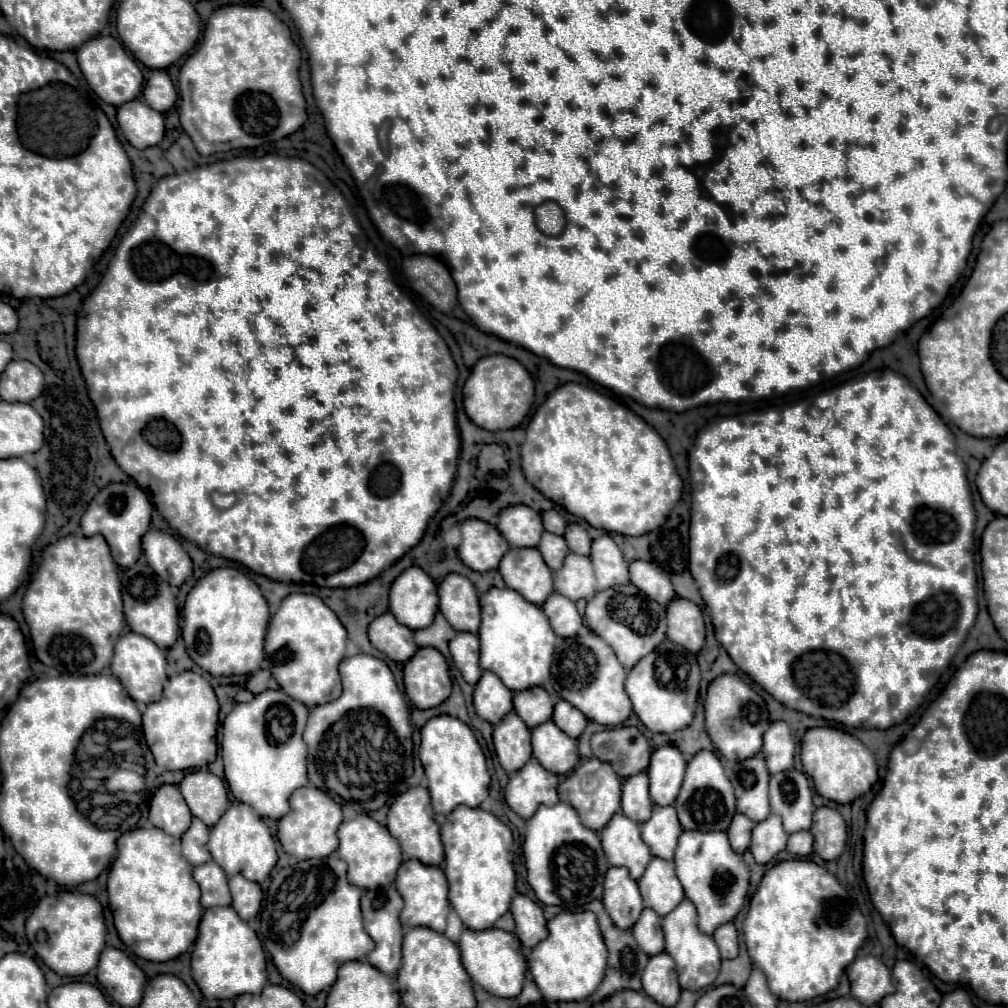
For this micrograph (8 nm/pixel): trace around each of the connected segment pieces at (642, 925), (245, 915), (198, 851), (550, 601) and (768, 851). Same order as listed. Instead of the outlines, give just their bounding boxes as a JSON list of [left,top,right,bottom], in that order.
[[632,909,664,955],[228,875,262,921],[182,817,210,867],[542,593,582,637],[750,815,788,865]]

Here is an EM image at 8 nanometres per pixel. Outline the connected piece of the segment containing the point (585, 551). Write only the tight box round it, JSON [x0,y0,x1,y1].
[564,523,592,555]

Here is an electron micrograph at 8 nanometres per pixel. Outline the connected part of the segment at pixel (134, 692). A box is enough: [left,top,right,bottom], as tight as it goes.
[112,633,166,703]

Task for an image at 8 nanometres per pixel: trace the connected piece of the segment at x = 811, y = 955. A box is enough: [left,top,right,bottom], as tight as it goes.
[744,859,866,1001]

